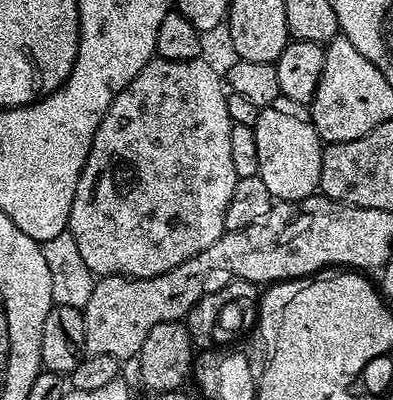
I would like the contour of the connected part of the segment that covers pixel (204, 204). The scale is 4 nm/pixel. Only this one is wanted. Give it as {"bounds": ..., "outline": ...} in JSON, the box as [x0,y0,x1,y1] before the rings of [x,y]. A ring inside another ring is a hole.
{"bounds":[67,57,238,279],"outline":[[[155,57],[137,74],[135,81],[131,81],[131,85],[124,87],[115,97],[115,101],[111,101],[111,105],[95,133],[87,161],[81,170],[75,197],[71,201],[67,228],[67,231],[74,237],[79,257],[94,276],[124,275],[127,279],[155,277],[159,273],[167,273],[171,269],[175,269],[175,265],[183,265],[183,261],[187,261],[191,257],[203,253],[203,249],[215,245],[215,241],[219,241],[219,237],[225,234],[227,201],[231,201],[231,193],[235,193],[235,185],[238,180],[235,165],[231,165],[231,129],[234,124],[230,121],[227,113],[227,91],[223,86],[222,76],[220,79],[216,69],[205,62],[204,58],[191,61],[167,61]]]}

